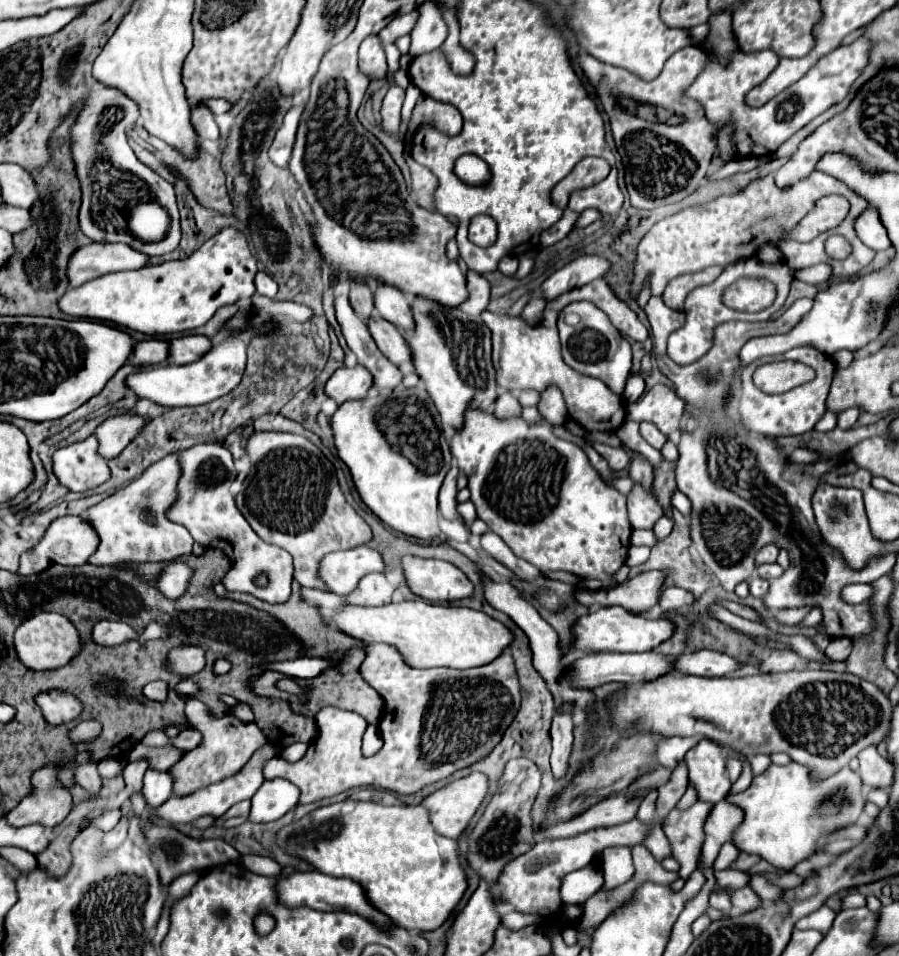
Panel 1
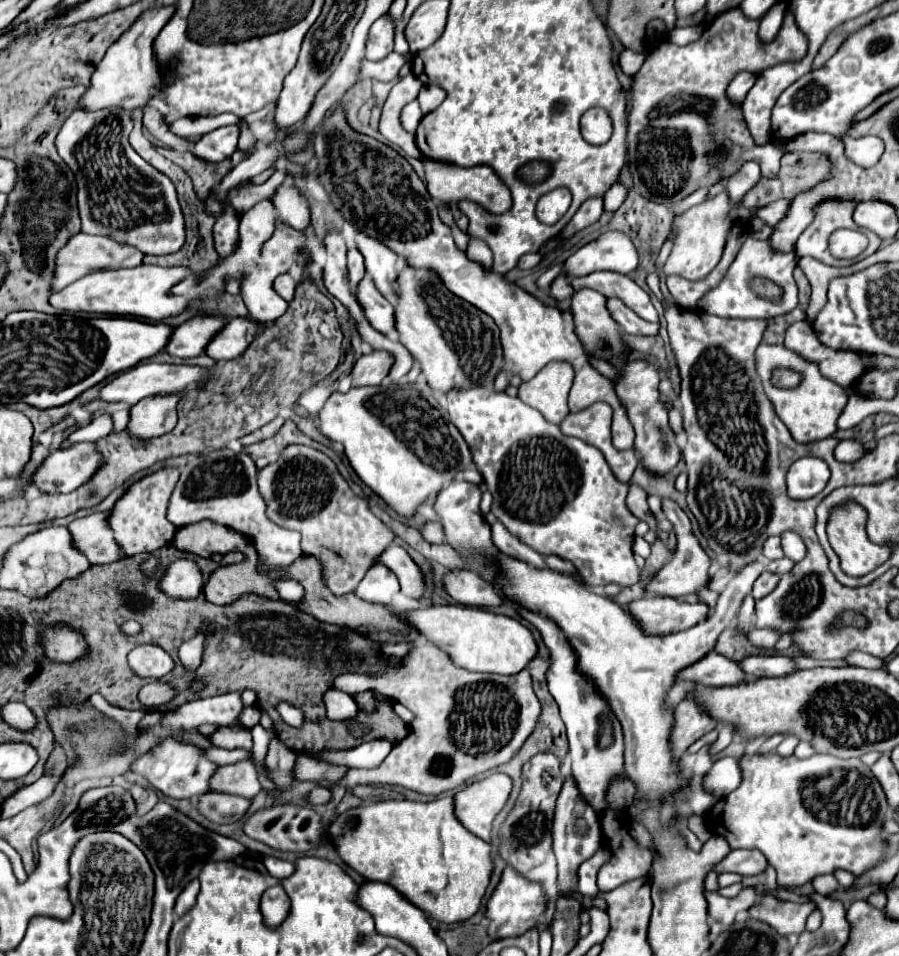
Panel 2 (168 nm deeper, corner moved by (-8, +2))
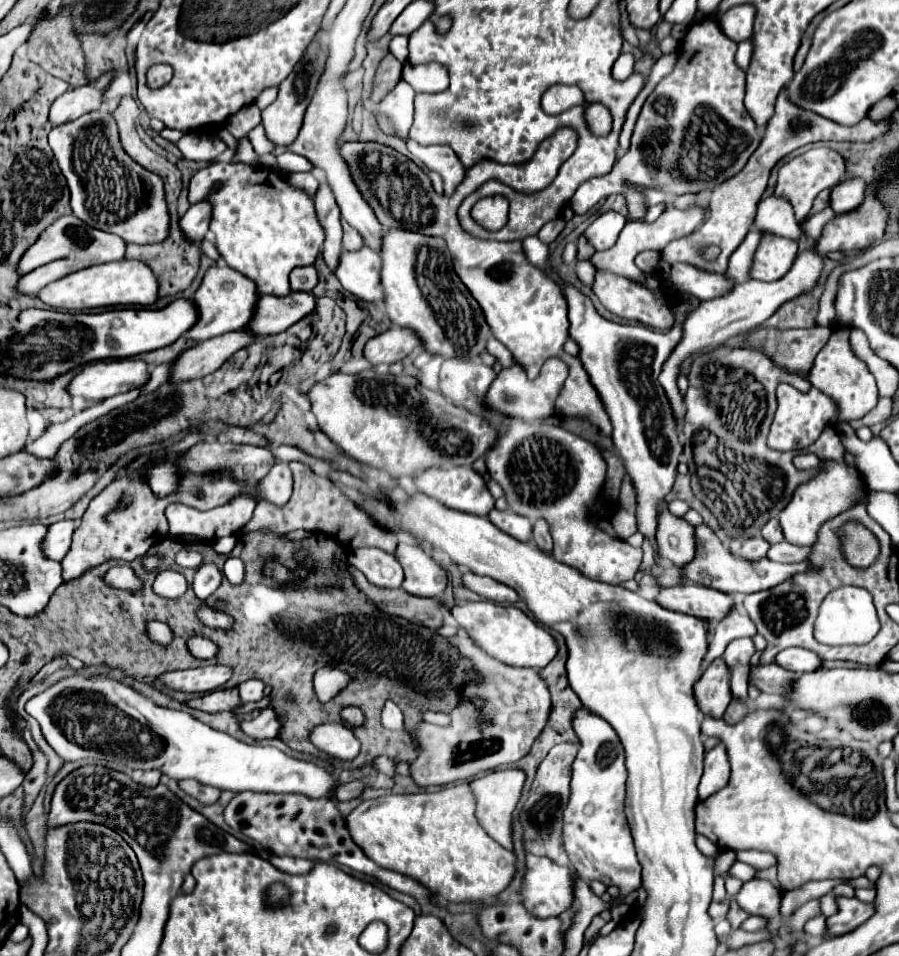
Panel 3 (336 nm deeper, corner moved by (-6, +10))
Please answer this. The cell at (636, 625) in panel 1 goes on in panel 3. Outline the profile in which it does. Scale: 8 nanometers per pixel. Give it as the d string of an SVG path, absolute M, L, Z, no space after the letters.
M685 583L669 589L661 589L657 595L657 603L681 611L699 619L707 619L711 623L721 621L735 605L729 593L721 593L711 587L703 587L697 583Z

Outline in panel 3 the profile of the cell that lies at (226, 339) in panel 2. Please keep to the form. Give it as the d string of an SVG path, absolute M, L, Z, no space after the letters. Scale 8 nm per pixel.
M291 291L285 297L263 295L255 311L255 319L247 327L255 327L261 337L271 333L281 333L293 323L301 321L305 315L315 311L315 295L303 291Z

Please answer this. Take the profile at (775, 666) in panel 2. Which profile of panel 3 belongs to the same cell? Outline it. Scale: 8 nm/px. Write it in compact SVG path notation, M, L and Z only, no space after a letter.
M791 647L787 651L781 651L779 653L779 659L775 659L777 665L781 667L787 667L789 671L795 671L795 673L807 673L807 671L815 671L821 667L823 659L815 653L815 651L809 651L809 649L797 649L797 647Z

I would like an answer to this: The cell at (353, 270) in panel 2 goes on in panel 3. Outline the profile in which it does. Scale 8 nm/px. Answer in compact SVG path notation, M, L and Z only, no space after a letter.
M343 221L343 247L347 249L359 249L363 247L363 237L357 229L353 229L347 221Z

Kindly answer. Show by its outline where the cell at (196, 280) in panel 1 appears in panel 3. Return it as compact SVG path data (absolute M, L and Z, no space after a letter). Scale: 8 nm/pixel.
M121 259L121 261L93 265L77 273L71 273L63 279L57 279L47 287L43 287L37 293L37 297L45 305L61 311L63 309L83 311L83 309L99 309L99 307L115 307L115 305L153 305L157 301L157 283L155 283L155 275L151 275L151 269L145 263Z

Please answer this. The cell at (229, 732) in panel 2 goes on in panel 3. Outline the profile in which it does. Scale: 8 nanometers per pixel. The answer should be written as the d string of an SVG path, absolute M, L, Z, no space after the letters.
M261 709L261 713L255 719L245 719L241 723L243 731L255 739L273 739L281 731L281 717L271 709Z

